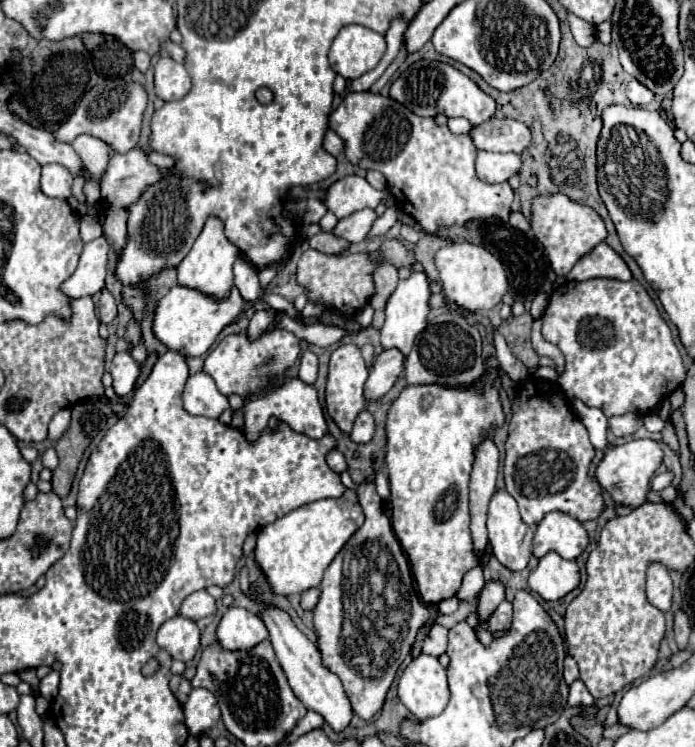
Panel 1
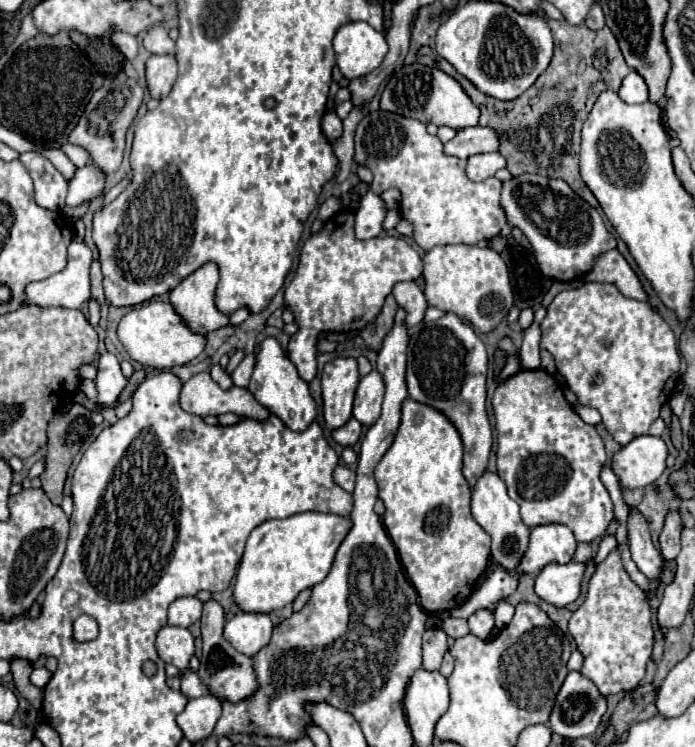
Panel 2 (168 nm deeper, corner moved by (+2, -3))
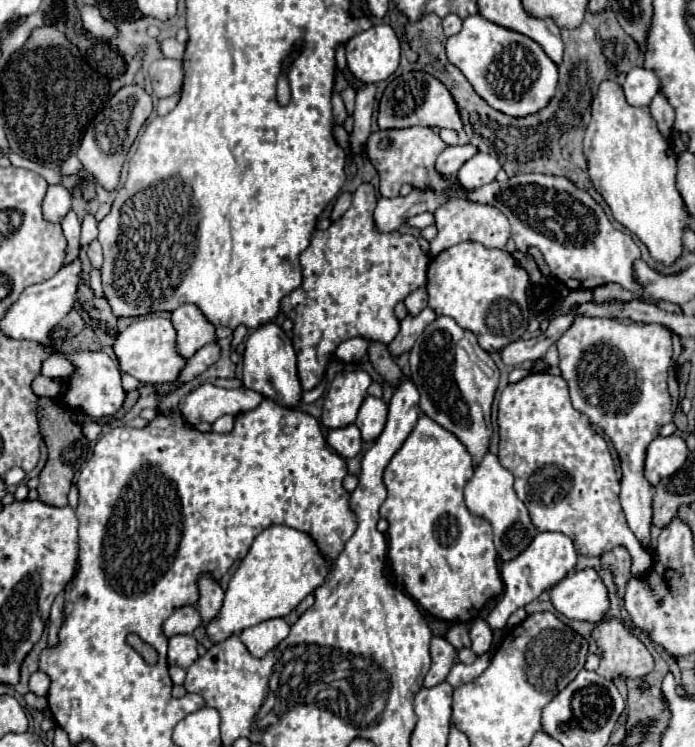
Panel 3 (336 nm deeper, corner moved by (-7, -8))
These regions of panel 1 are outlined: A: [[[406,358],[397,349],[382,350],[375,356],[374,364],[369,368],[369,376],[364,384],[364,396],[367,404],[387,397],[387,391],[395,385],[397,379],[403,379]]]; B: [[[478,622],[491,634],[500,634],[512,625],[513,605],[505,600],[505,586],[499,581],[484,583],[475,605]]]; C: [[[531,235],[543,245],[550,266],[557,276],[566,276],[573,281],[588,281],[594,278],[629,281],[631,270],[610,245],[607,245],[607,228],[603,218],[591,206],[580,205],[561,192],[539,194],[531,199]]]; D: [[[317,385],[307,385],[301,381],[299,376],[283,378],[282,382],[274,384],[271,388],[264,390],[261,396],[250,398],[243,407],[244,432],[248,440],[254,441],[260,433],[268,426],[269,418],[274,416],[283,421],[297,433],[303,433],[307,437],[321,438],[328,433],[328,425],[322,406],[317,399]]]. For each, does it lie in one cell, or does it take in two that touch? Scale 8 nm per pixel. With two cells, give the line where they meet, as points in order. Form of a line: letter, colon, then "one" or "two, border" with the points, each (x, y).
A: one
B: two, border (504, 600), (485, 621), (480, 622)
C: two, border (605, 242), (599, 242), (573, 266), (566, 276)
D: one

